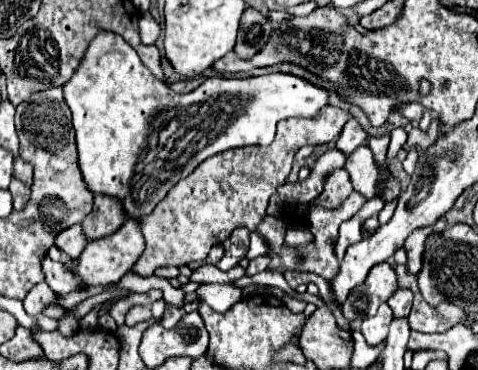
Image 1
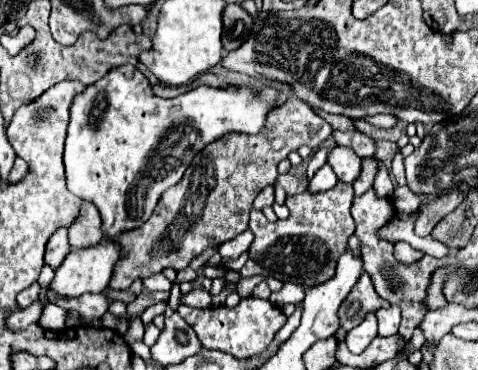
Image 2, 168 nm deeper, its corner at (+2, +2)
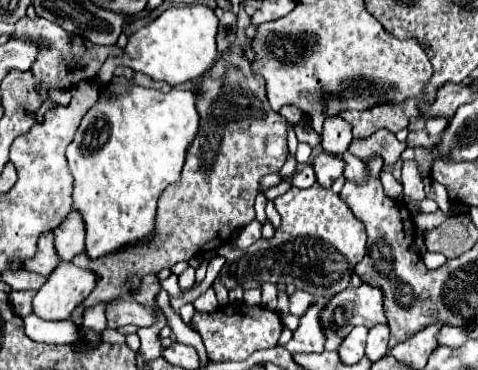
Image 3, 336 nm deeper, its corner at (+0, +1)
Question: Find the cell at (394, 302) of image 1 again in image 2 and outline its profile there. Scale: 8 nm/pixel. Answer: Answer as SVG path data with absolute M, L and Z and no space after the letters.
M390 305L388 309L380 309L376 313L378 317L378 335L388 337L388 335L396 335L398 333L398 325L400 325L400 307Z

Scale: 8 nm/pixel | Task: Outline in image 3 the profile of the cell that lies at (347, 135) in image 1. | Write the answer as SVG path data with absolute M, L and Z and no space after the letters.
M310 164L304 166L304 168L290 180L290 184L292 184L294 188L310 188L314 182L316 182L316 176L314 176L314 170L312 170Z

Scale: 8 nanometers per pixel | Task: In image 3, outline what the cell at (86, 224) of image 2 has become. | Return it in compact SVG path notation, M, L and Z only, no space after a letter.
M70 212L66 220L52 230L54 232L54 246L60 260L70 262L76 254L84 252L84 222L78 212Z

